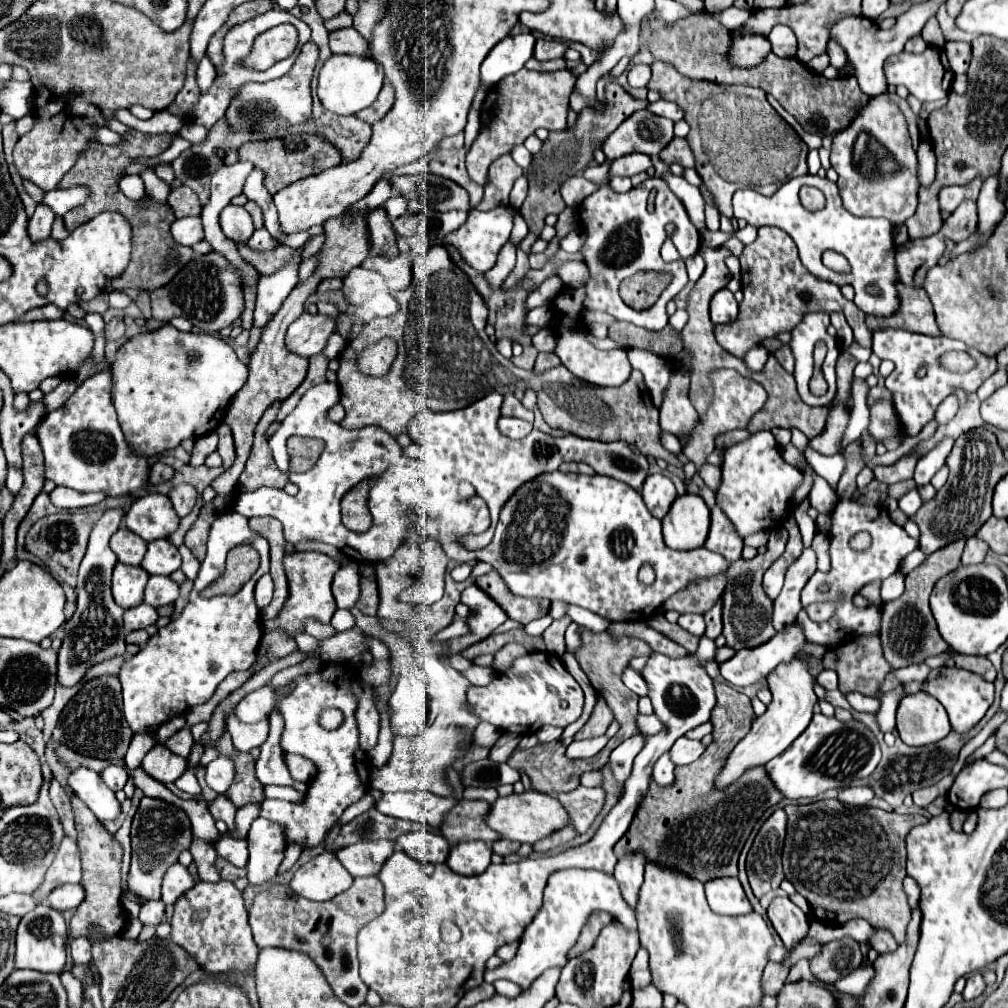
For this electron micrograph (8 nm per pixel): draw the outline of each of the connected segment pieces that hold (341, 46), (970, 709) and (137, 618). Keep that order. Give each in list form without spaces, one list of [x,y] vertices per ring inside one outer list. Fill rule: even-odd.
[[[353,27],[337,29],[329,33],[329,47],[333,53],[351,53],[351,55],[367,55],[369,45]]]
[[[957,667],[933,669],[923,683],[923,691],[933,695],[945,707],[945,711],[951,719],[949,721],[951,729],[955,733],[967,733],[969,729],[973,729],[983,719],[983,715],[987,713],[987,709],[993,703],[993,683],[981,679],[981,675],[977,675],[977,673],[969,673],[969,671],[963,671]]]
[[[141,603],[139,607],[131,607],[125,611],[123,615],[123,623],[127,631],[137,631],[137,629],[145,629],[149,625],[155,625],[155,621],[159,619],[157,609],[149,607],[147,603]]]

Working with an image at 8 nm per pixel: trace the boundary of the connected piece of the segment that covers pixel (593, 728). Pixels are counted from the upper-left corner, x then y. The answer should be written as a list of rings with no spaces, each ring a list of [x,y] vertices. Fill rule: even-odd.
[[[597,695],[597,703],[595,703],[595,709],[587,721],[587,725],[575,735],[575,739],[591,739],[591,737],[599,737],[607,731],[609,723],[613,721],[613,713],[611,709],[607,707],[605,699],[601,695]]]

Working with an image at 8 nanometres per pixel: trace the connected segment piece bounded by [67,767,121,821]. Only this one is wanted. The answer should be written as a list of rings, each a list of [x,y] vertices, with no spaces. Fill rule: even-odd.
[[[79,767],[73,769],[67,777],[67,787],[95,813],[97,819],[115,819],[121,813],[119,801],[115,793],[101,781],[101,775],[87,769]]]

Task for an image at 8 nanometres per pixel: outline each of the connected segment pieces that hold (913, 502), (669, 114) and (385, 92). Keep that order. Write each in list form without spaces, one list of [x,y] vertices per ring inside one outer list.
[[[911,489],[907,495],[903,495],[899,499],[899,509],[905,511],[909,517],[913,517],[919,511],[921,505],[923,505],[923,499],[921,499],[921,495],[919,495],[917,489]]]
[[[655,101],[655,103],[649,103],[647,107],[651,113],[655,115],[661,115],[661,117],[667,117],[671,121],[681,121],[685,117],[685,113],[681,111],[681,107],[677,103],[671,103],[671,101]]]
[[[385,83],[377,101],[371,107],[367,107],[365,111],[359,111],[357,117],[361,117],[367,123],[375,123],[375,121],[379,121],[381,117],[387,115],[387,111],[393,107],[393,101],[395,101],[395,91],[389,83]]]

